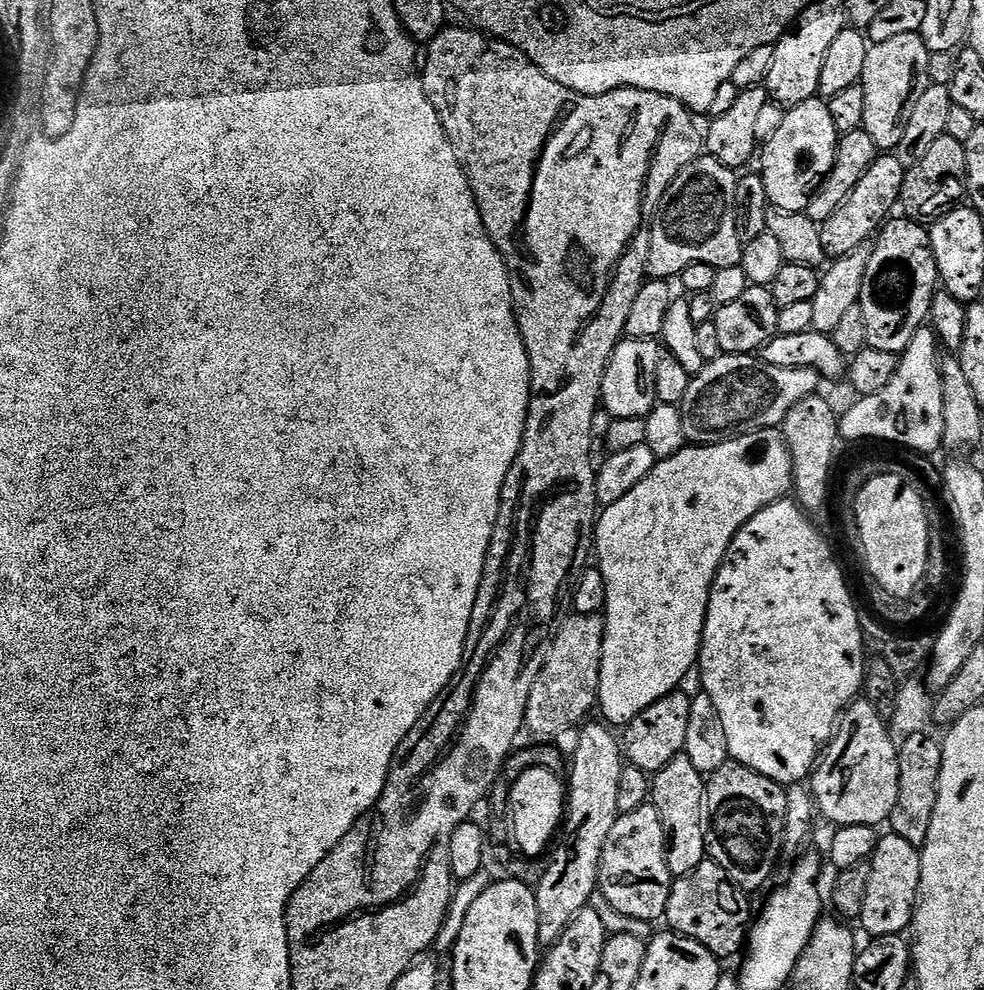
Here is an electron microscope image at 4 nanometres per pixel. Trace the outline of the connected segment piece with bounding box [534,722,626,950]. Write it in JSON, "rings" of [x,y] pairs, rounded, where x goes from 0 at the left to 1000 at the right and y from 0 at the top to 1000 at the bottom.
{"rings":[[[595,730],[588,736],[590,739],[585,747],[585,761],[581,764],[581,785],[576,785],[575,788],[575,819],[571,835],[559,861],[561,870],[549,885],[549,894],[546,892],[543,897],[547,911],[547,947],[550,959],[553,960],[565,954],[567,947],[571,947],[571,943],[579,935],[579,931],[583,931],[585,924],[601,914],[602,905],[610,892],[610,868],[616,855],[616,846],[620,846],[620,834],[624,834],[626,825],[631,823],[628,818],[628,789],[632,787],[632,778],[636,774],[632,752],[627,740],[625,743],[622,740],[625,738],[617,730],[602,730]]]}

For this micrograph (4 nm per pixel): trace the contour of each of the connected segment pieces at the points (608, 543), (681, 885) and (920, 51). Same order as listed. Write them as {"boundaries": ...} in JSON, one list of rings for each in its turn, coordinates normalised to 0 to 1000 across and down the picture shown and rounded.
{"boundaries":[[[[775,432],[769,436],[763,436],[757,440],[747,440],[745,444],[739,444],[733,448],[712,448],[710,451],[697,451],[689,459],[676,461],[636,499],[636,503],[628,503],[628,507],[617,510],[609,518],[604,534],[604,562],[608,567],[608,573],[612,584],[616,588],[616,612],[612,619],[614,623],[614,652],[612,653],[612,677],[610,678],[610,706],[608,719],[619,732],[637,733],[641,727],[648,725],[657,713],[665,713],[669,705],[688,698],[691,691],[699,683],[699,678],[708,674],[711,666],[711,645],[715,639],[717,628],[717,616],[720,605],[724,599],[724,589],[730,580],[732,570],[740,558],[742,547],[766,523],[766,519],[773,517],[778,511],[783,511],[788,505],[796,505],[806,496],[805,492],[805,464],[801,448],[797,445],[797,438],[793,432]]],[[[717,867],[701,883],[684,888],[674,928],[679,929],[678,936],[682,940],[717,956],[717,960],[722,960],[722,964],[726,964],[730,968],[748,965],[751,967],[757,961],[762,934],[766,928],[766,917],[764,921],[760,909],[762,909],[761,902],[748,894],[740,886],[738,879],[734,879],[734,875],[727,873],[723,867]]],[[[934,32],[916,34],[901,42],[886,44],[880,55],[880,71],[873,85],[880,95],[878,130],[895,155],[905,155],[917,143],[917,134],[925,123],[925,114],[941,88],[941,49]]]]}

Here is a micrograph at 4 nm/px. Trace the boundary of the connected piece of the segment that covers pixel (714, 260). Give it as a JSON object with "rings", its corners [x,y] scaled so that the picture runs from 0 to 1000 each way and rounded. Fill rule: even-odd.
{"rings":[[[712,156],[677,192],[669,212],[662,215],[661,257],[658,278],[664,283],[690,280],[697,269],[713,265],[717,269],[746,271],[756,252],[748,227],[749,175],[734,168],[725,158]]]}

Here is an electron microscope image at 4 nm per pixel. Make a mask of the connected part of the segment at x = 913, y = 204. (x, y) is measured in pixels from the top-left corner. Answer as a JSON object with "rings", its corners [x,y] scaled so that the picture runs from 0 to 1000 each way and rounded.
{"rings":[[[960,135],[952,139],[944,148],[943,155],[929,168],[922,170],[917,184],[917,196],[914,209],[919,210],[918,217],[932,224],[946,224],[958,218],[965,210],[971,210],[981,201],[984,193],[982,176],[982,152],[974,139]]]}

